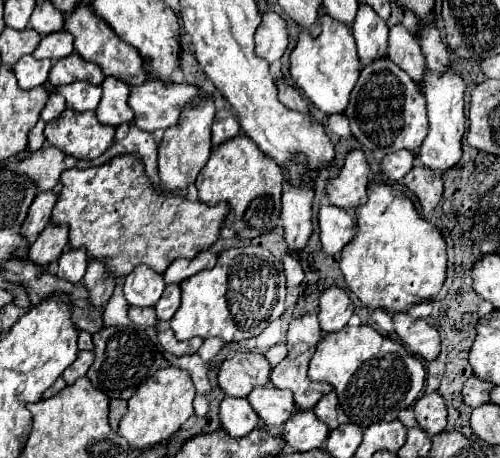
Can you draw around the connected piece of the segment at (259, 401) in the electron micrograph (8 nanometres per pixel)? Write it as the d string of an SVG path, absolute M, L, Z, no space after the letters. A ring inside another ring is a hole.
M257 386L257 388L251 390L247 400L265 424L281 426L295 412L293 396L287 390Z

